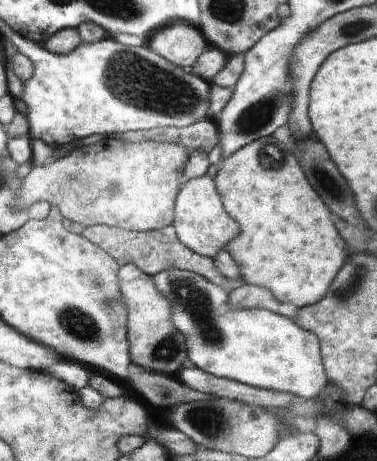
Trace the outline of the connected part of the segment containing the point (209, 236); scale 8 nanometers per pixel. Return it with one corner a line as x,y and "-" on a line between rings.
207,174
199,179
183,182
174,207
174,224
177,237
183,245
200,257
215,259
229,243
238,238
241,231
239,223
231,219
223,208
217,185

